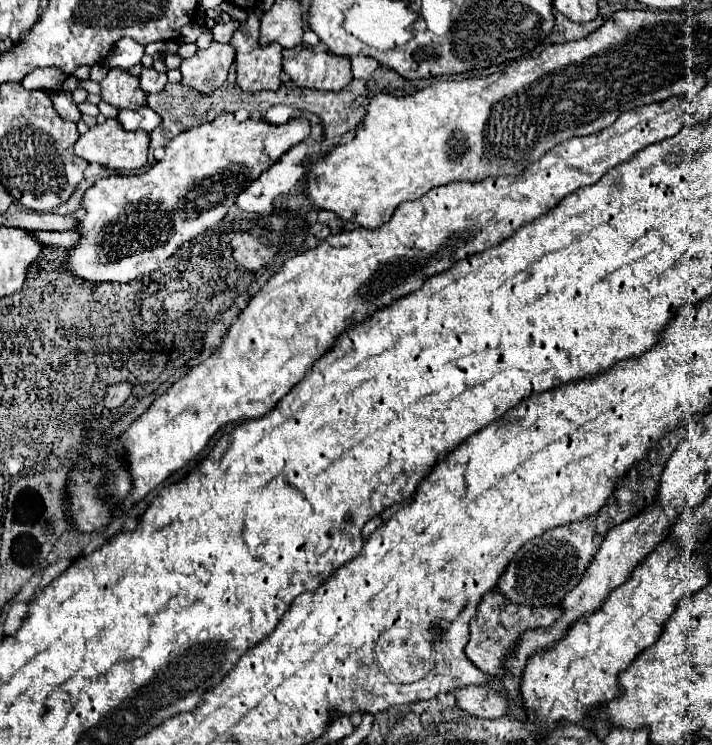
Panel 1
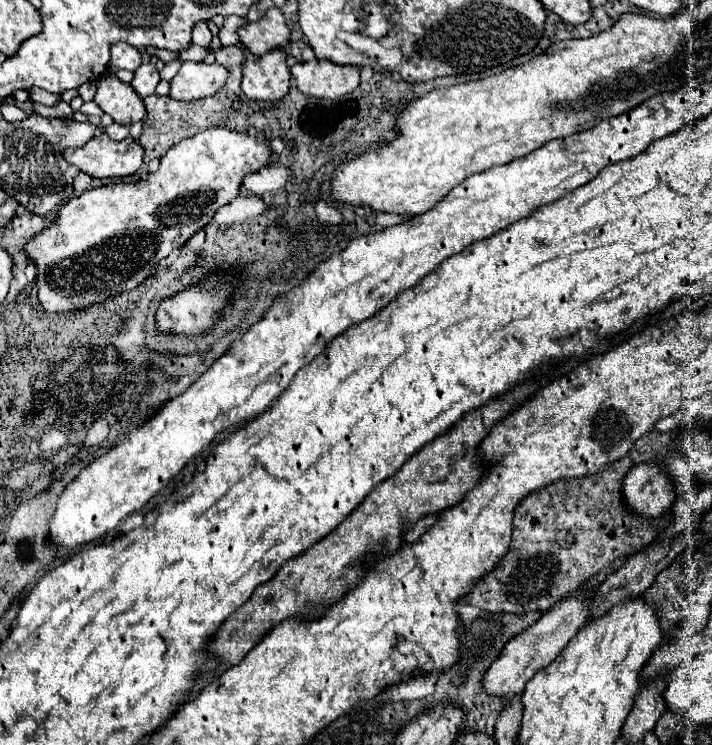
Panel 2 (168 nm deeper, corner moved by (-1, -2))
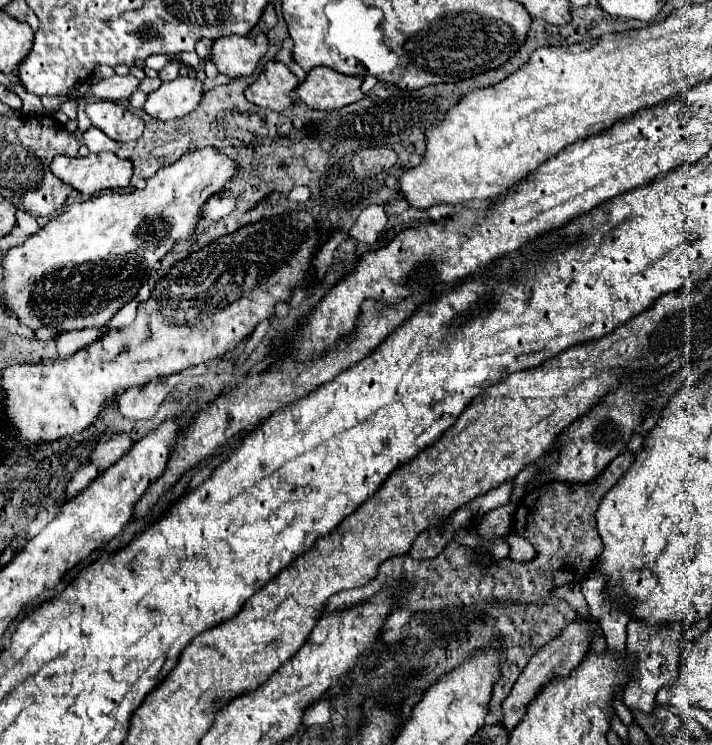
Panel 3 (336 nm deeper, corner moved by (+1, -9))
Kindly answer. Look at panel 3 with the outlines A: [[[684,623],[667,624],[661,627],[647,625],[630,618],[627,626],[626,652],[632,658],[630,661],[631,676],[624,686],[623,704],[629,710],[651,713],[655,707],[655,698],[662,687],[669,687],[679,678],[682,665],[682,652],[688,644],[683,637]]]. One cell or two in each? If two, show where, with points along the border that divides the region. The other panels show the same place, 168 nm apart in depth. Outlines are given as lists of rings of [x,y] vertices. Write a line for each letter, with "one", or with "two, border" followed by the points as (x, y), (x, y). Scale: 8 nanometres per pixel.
A: one

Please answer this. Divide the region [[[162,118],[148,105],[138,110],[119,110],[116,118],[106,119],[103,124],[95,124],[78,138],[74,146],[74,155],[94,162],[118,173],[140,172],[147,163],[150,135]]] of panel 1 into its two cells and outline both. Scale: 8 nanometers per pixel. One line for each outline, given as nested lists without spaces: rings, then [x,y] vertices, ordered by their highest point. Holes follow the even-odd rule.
[[[145,105],[138,110],[119,110],[116,121],[126,131],[144,130],[144,132],[151,133],[159,126],[162,118],[159,117],[159,114],[154,113],[148,105]]]
[[[116,118],[106,119],[103,124],[95,124],[78,138],[74,146],[74,155],[94,162],[118,173],[140,172],[147,163],[150,135],[144,130],[126,131]]]

